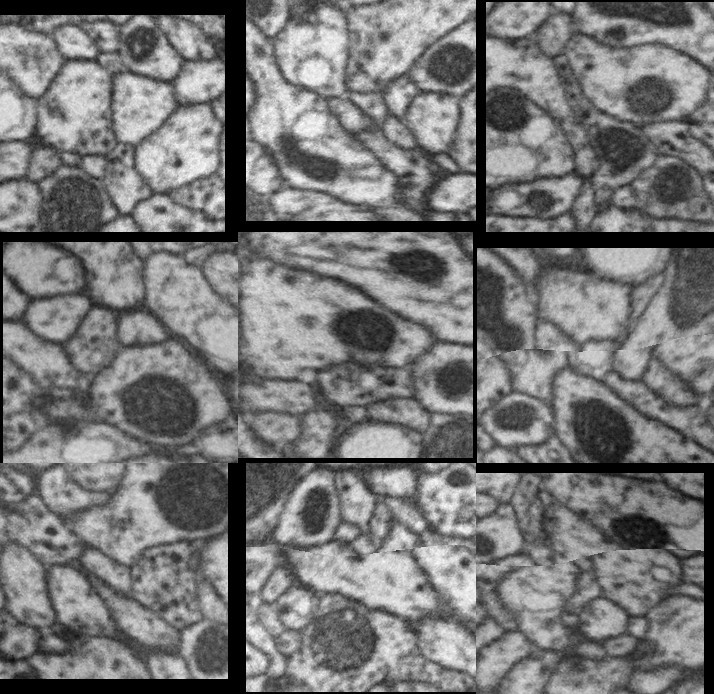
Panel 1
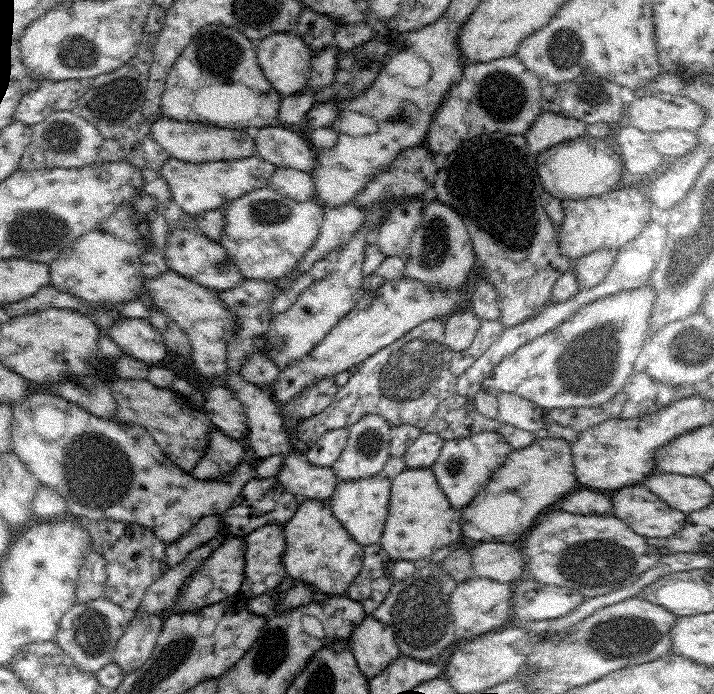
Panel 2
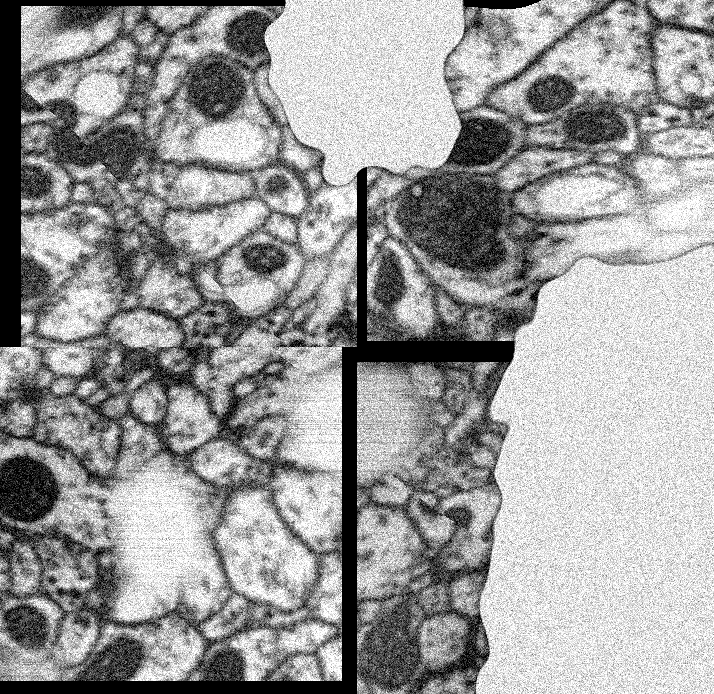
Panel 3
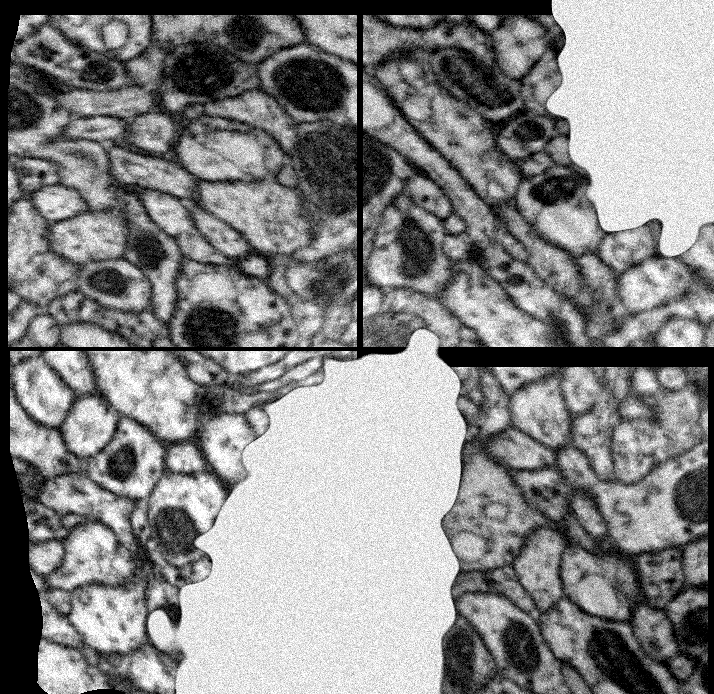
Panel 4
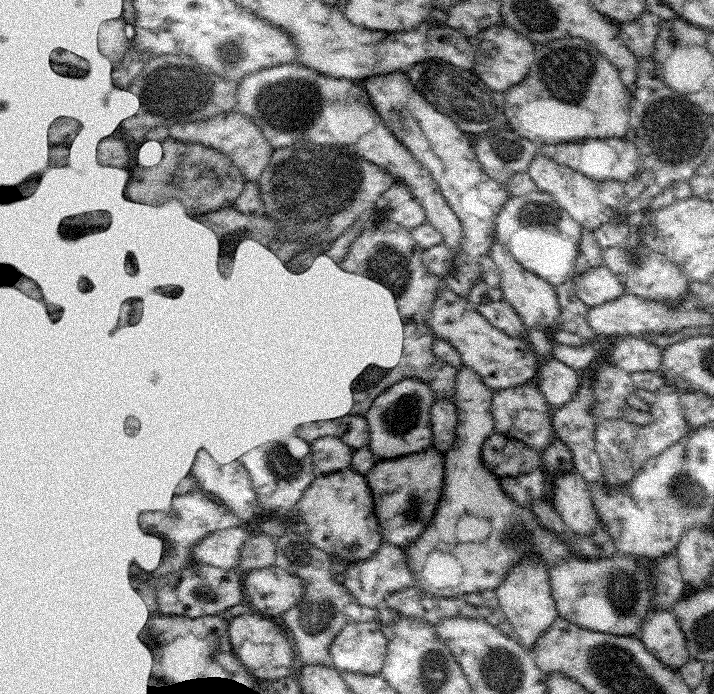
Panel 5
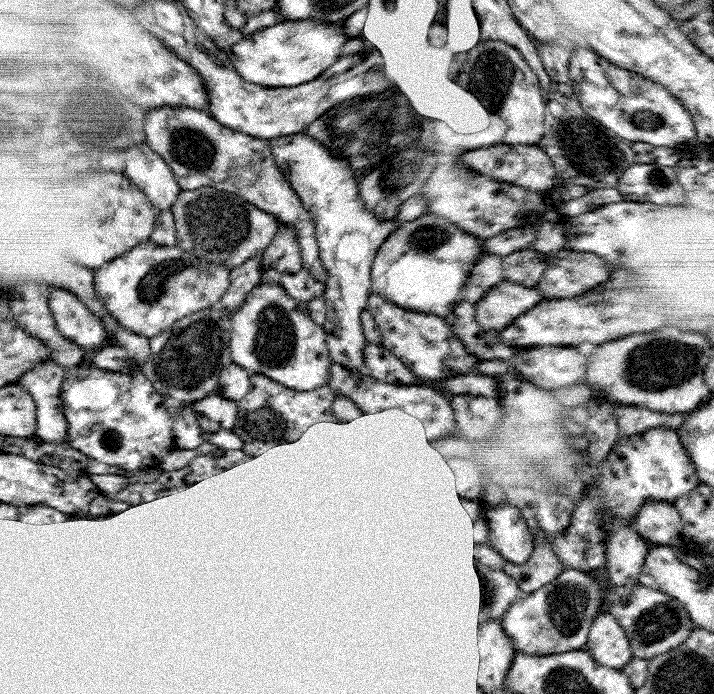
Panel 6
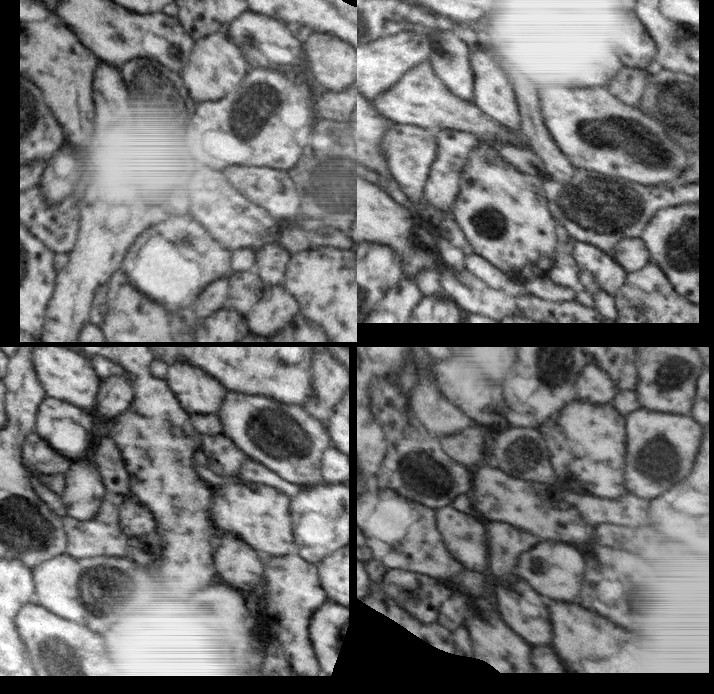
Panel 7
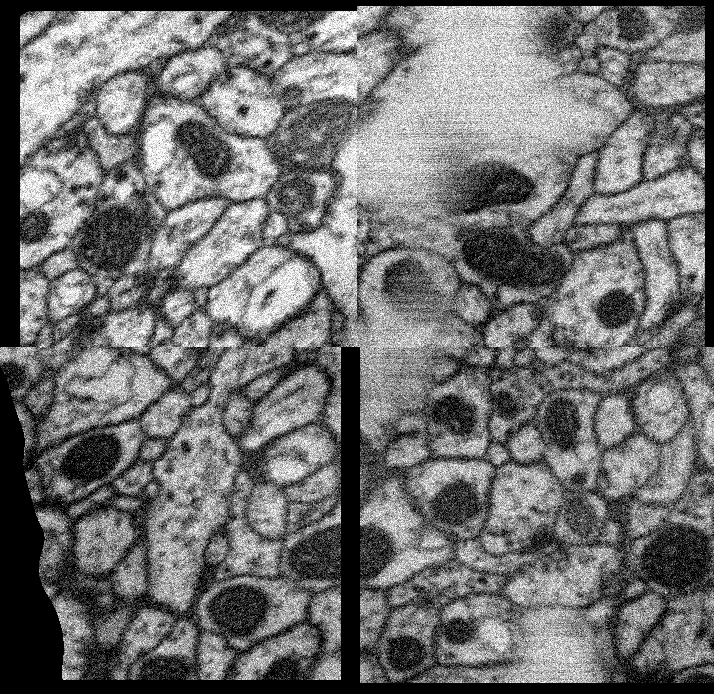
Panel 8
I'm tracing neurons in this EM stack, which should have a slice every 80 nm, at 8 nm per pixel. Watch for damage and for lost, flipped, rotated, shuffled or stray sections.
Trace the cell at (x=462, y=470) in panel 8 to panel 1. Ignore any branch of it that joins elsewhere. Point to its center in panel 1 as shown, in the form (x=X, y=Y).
(x=141, y=107)

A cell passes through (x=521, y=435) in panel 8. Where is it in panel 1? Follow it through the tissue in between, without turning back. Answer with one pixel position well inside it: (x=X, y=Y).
(x=74, y=43)

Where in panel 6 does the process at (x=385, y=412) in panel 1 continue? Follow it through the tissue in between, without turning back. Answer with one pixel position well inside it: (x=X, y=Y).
(x=151, y=173)

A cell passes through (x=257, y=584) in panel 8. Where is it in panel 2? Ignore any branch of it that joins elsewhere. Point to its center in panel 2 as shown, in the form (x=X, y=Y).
(x=220, y=576)

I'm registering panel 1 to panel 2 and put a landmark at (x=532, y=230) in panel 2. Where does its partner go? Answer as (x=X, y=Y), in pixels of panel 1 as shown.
(x=673, y=308)

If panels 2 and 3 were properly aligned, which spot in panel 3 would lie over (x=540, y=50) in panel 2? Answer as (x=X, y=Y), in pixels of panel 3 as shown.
(x=525, y=98)

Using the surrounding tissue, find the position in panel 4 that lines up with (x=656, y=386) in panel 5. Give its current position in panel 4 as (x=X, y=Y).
(x=685, y=383)

